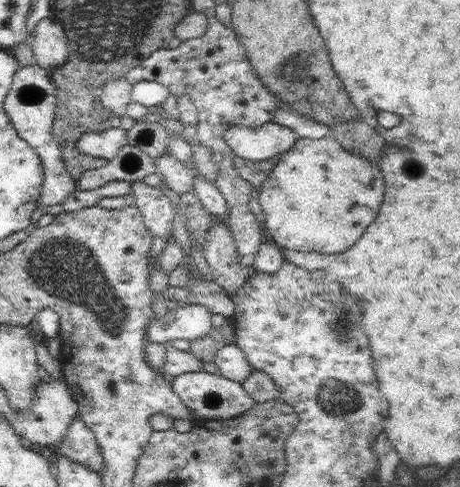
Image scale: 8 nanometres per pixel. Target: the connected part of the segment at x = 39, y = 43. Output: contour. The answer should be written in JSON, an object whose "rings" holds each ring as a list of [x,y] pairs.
{"rings":[[[53,17],[42,19],[35,26],[30,44],[42,70],[57,70],[69,57],[65,28]]]}

